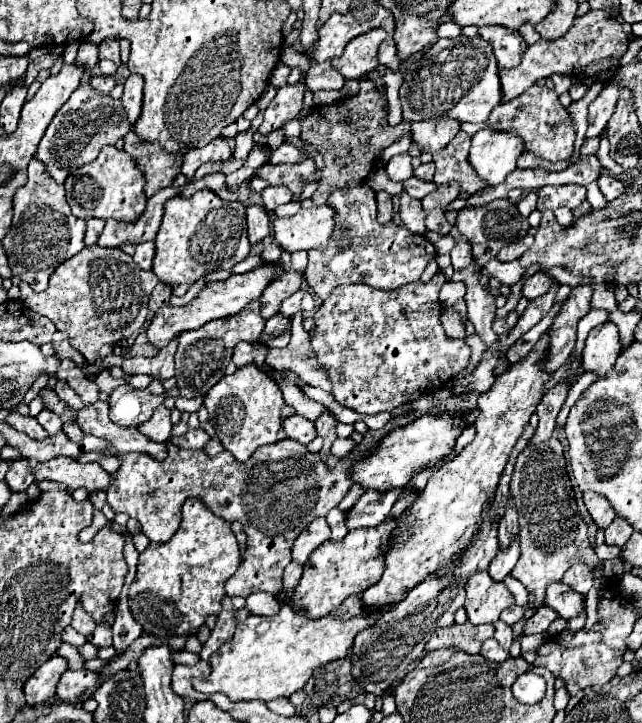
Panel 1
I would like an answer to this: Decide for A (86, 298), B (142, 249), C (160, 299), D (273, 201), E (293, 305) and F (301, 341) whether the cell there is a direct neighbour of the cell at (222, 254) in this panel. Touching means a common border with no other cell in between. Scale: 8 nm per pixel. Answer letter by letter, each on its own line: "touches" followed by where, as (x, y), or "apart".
A: touches (155, 275)
B: touches (154, 254)
C: touches (167, 285)
D: apart
E: apart
F: apart

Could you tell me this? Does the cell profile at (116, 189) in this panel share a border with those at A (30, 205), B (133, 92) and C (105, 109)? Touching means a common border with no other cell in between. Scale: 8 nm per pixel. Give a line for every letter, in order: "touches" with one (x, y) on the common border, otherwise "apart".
A: touches (69, 205)
B: apart
C: touches (89, 162)

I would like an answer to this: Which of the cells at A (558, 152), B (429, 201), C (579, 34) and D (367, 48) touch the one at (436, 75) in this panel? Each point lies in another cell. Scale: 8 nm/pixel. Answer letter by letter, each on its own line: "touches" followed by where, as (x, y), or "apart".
A: touches (490, 113)
B: apart
C: touches (500, 85)
D: apart

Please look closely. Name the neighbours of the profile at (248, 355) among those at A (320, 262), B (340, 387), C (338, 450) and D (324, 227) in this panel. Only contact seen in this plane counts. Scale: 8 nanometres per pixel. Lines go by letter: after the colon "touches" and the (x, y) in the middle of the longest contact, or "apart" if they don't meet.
A: apart
B: apart
C: apart
D: apart

